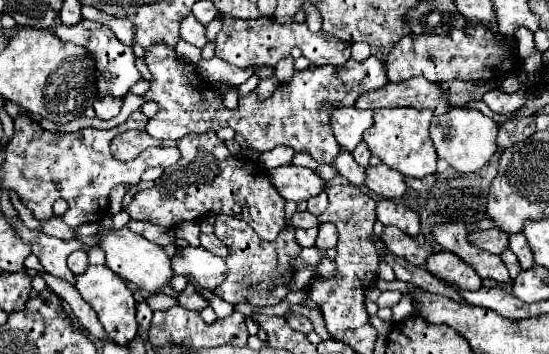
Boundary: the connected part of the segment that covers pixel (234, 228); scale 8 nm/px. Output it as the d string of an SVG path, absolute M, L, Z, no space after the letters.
M217 215L215 219L215 235L229 247L229 255L225 257L227 263L227 279L213 289L227 303L249 303L255 307L269 307L285 301L289 289L289 281L295 273L291 259L299 257L301 247L295 241L295 227L285 227L275 241L263 241L257 233L237 217Z

